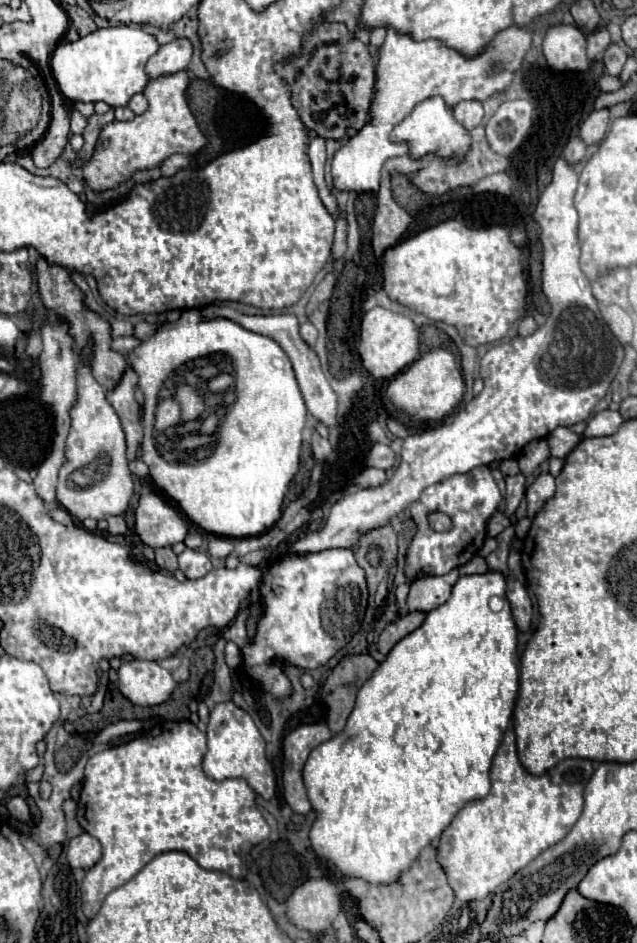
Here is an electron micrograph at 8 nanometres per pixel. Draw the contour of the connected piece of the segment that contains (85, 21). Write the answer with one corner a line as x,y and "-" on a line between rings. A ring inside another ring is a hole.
64,4
64,10
70,16
70,28
66,32
68,40
78,40
78,38
82,38
82,36
86,36
86,34
90,34
90,32
96,30
94,20
80,6
68,6
68,4

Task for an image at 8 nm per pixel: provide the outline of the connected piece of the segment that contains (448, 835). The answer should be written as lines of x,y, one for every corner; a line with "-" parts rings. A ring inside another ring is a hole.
508,728
504,734
504,740
494,756
490,778
492,788
486,798
472,800
460,808
460,812
454,816
452,824
442,832
440,844
438,844
438,860
442,868
446,870
448,882
456,894
456,898
464,902
482,900
490,892
494,892
500,884
508,882
518,870
522,870
526,864
530,864
540,852
550,848
552,844
560,842
576,824
580,812
582,812
582,790
590,782
594,774
592,760
582,758
566,758
558,762
552,770
548,770
542,776
530,774
518,760
516,752
516,734
514,728

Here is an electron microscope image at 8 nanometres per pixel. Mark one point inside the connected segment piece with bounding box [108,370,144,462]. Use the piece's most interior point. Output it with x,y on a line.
122,397

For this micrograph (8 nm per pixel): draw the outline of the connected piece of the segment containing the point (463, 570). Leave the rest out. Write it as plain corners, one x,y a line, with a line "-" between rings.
474,556
470,562
466,562
464,566
460,566
458,570
461,576
482,574
482,572
486,572
486,570
488,570
488,566
486,566
486,562
484,562
484,558
482,558
482,556

